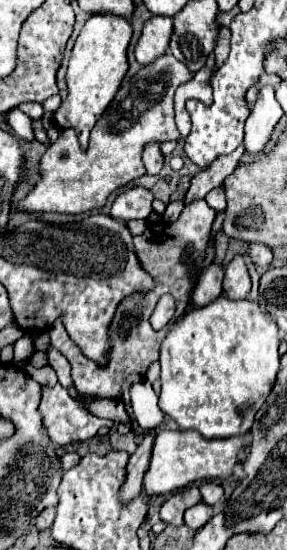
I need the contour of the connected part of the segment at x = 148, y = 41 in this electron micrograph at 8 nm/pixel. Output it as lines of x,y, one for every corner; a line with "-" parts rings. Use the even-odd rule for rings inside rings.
153,16
145,22
143,34
135,46
135,58
141,66
155,62
167,52
169,40
173,36
173,20
167,16

